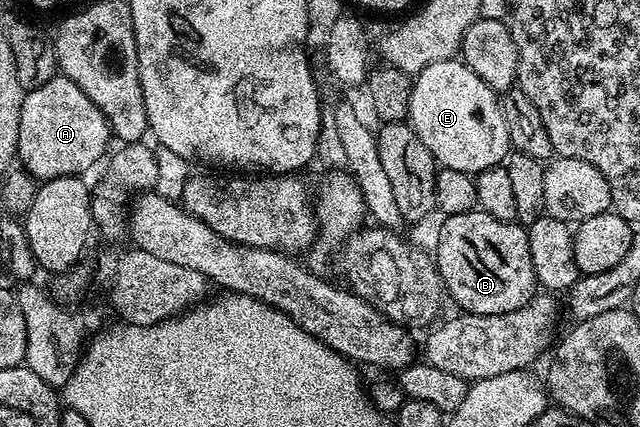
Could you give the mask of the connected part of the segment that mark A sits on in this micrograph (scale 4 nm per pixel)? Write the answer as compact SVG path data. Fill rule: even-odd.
M56 74L44 86L26 92L20 110L17 159L35 180L45 182L71 174L86 174L86 171L107 155L106 147L112 141L110 124L104 114L91 102L86 94L66 76Z

